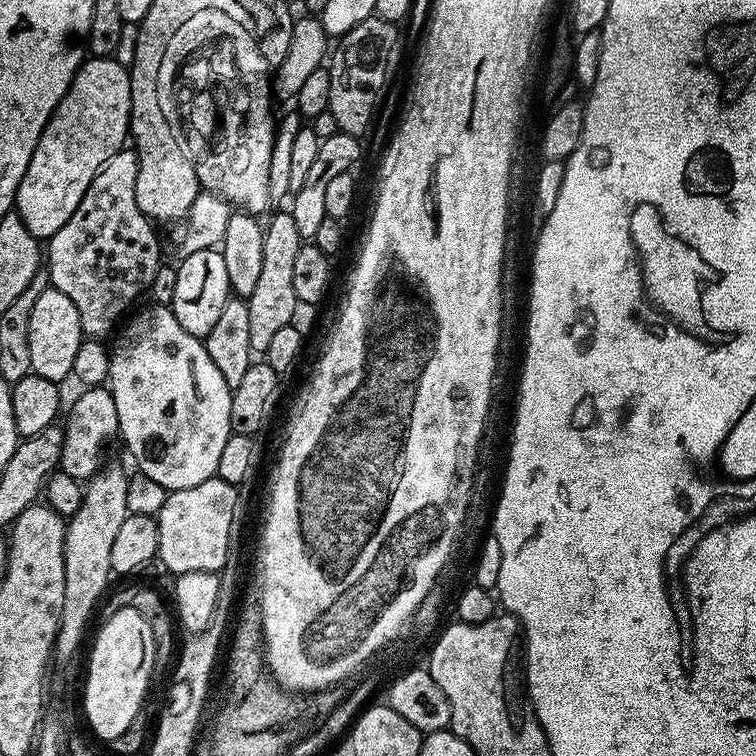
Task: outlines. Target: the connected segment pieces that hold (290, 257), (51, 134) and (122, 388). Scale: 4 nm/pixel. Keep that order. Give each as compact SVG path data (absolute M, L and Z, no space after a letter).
M284 210L277 216L269 215L264 229L262 242L262 271L258 283L254 286L254 294L246 299L250 310L250 346L253 353L267 353L274 333L282 330L282 326L293 323L298 301L294 294L294 262L298 258L298 250L302 243L298 234L298 226L294 222L291 211Z
M106 56L85 59L84 63L80 65L80 68L74 74L74 78L70 82L70 86L66 90L62 102L58 102L54 114L46 122L46 126L38 138L38 146L34 146L34 154L30 158L30 166L26 166L26 174L22 174L22 182L16 191L14 210L20 215L22 222L26 222L26 228L30 230L30 234L34 234L37 240L41 242L47 242L54 234L58 234L58 230L62 230L62 226L66 226L66 222L70 222L70 214L74 214L74 210L78 210L78 202L82 202L86 190L90 190L90 182L94 182L94 178L102 170L102 166L106 166L106 162L110 162L110 158L114 158L114 154L125 147L126 141L129 139L130 72L125 65L123 68L118 61L119 59Z
M155 303L149 307L142 309L128 325L125 323L119 329L116 348L114 344L111 349L110 374L106 384L112 390L114 406L118 406L119 439L124 439L129 454L136 459L139 475L154 478L158 486L177 492L216 476L218 458L222 458L222 449L234 434L230 426L232 389L226 378L222 378L218 366L210 362L203 339L186 334L178 318L174 318L171 307Z

